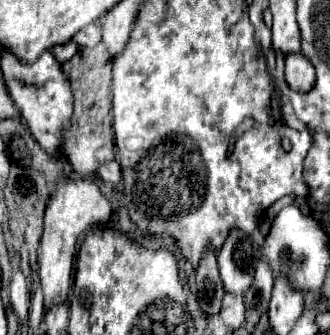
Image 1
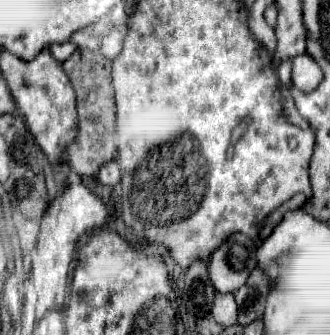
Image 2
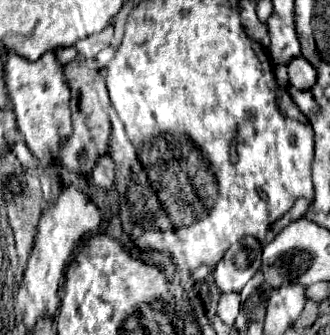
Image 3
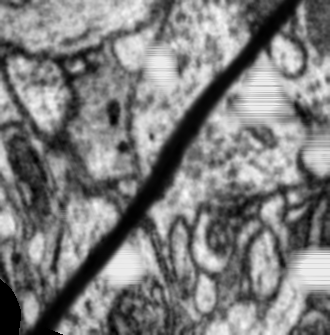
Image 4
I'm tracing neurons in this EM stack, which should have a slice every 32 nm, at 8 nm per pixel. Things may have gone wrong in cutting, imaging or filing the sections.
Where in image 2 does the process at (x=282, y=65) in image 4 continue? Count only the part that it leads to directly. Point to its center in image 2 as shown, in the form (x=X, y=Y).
(x=306, y=75)

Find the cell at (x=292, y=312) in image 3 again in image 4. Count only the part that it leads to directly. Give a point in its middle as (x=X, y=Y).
(x=263, y=261)

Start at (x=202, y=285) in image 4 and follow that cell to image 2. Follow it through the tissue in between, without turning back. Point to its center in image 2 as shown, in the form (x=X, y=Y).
(x=224, y=310)

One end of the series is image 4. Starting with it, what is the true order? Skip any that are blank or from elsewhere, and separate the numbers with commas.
4, 1, 2, 3

